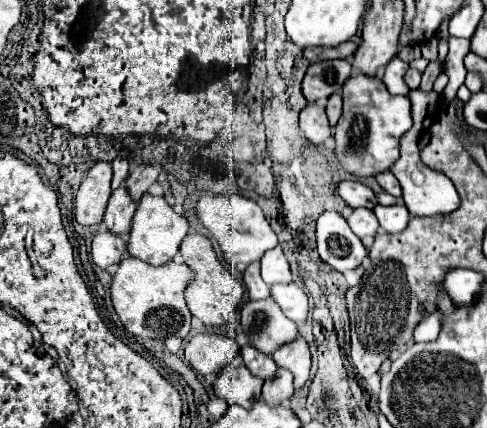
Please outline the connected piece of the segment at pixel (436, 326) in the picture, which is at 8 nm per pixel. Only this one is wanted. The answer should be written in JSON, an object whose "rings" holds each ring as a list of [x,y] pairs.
{"rings":[[[440,313],[426,315],[414,329],[414,341],[434,341],[440,333]]]}

